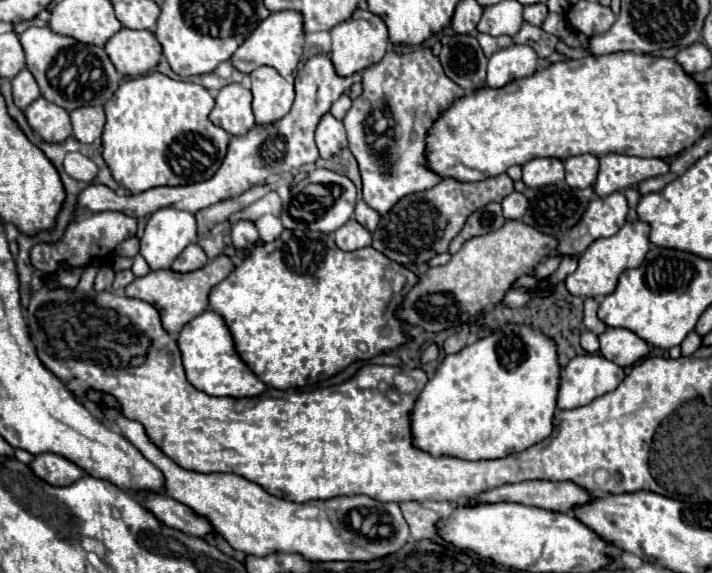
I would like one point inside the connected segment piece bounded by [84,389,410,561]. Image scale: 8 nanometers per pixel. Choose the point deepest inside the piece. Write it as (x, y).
(252, 521)

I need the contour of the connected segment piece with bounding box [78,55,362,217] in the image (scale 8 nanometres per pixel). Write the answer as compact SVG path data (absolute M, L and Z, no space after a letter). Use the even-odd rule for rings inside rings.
M316 55L312 57L298 73L296 73L296 101L292 111L272 123L272 125L264 125L264 127L254 127L252 131L248 131L246 135L240 137L232 137L230 145L228 145L228 153L220 165L220 169L214 173L214 177L200 181L200 183L192 183L192 185L182 185L182 187L154 187L148 189L144 193L138 195L126 195L126 197L118 197L110 187L104 185L90 185L80 193L80 207L78 207L78 215L82 215L84 211L120 211L132 217L144 217L150 215L154 211L158 211L160 207L176 207L176 209L184 209L190 213L196 213L200 209L206 209L214 203L226 201L226 199L234 199L238 195L242 195L244 191L252 189L254 185L266 183L270 179L270 175L280 175L280 173L290 173L306 163L314 163L318 159L318 149L314 143L314 131L318 121L322 119L322 115L328 113L328 109L332 107L332 103L338 101L338 97L342 93L348 93L352 83L360 83L362 74L355 73L352 77L338 77L332 61L326 55Z

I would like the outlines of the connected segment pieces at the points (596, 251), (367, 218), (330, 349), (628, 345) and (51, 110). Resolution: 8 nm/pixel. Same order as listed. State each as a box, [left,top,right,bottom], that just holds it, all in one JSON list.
[[566,221,650,297],[354,201,380,231],[210,231,418,389],[598,329,650,367],[24,97,72,143]]

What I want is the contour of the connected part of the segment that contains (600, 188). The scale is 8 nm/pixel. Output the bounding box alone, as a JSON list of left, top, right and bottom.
[594,153,668,197]

